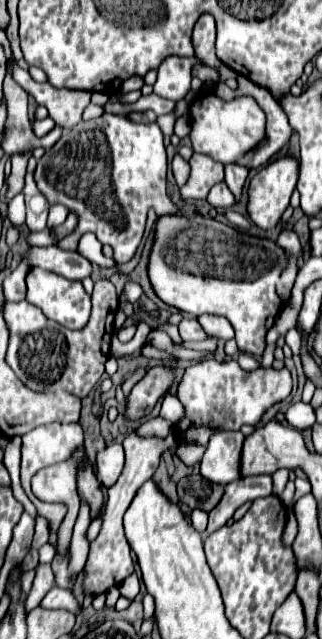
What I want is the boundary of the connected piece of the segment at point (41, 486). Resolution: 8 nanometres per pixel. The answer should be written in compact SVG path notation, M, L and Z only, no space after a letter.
M79 447L69 461L39 470L31 480L31 488L36 497L41 497L43 501L67 503L68 512L58 532L57 552L62 555L69 550L73 527L79 512L77 469L81 457L85 457L83 447Z

